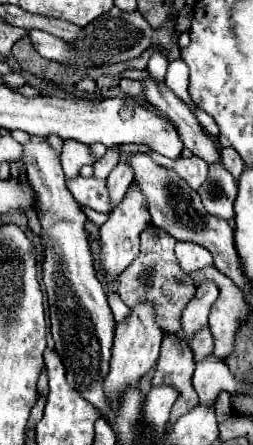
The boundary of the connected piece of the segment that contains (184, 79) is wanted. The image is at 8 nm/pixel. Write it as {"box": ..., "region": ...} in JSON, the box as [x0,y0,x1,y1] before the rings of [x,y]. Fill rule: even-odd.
{"box":[164,60,196,110],"region":[[[174,60],[174,62],[168,64],[164,84],[166,84],[184,104],[188,104],[190,110],[196,108],[194,100],[192,100],[190,94],[188,94],[188,68],[186,68],[186,64],[182,64],[182,60]]]}

